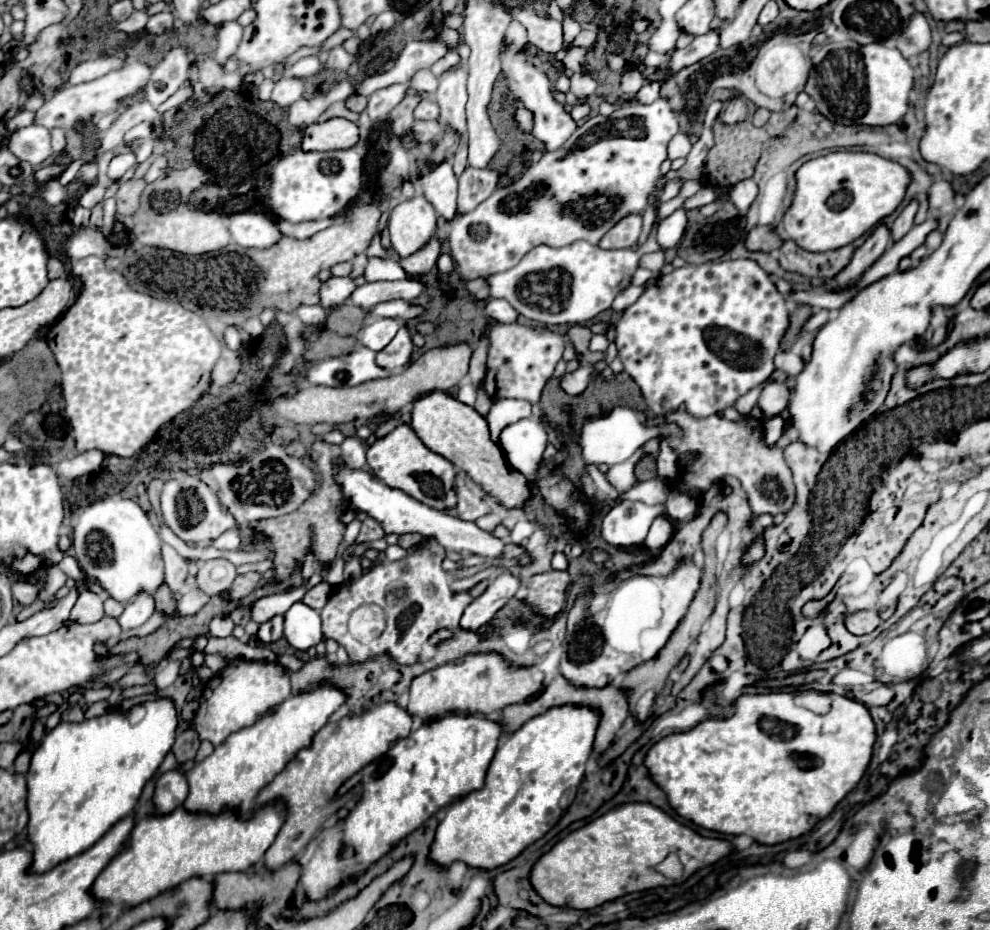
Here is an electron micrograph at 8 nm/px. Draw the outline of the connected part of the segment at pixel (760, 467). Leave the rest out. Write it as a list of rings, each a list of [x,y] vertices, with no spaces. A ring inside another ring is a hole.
[[[678,410],[674,414],[666,414],[666,422],[676,422],[684,430],[682,438],[670,440],[670,446],[676,450],[682,462],[682,478],[684,478],[682,488],[690,490],[692,494],[706,492],[710,488],[710,482],[716,482],[718,478],[724,478],[724,476],[734,476],[742,482],[750,508],[756,516],[762,516],[762,514],[776,516],[780,512],[786,514],[792,508],[794,496],[796,496],[792,472],[784,462],[782,450],[778,446],[766,446],[762,438],[762,428],[756,420],[740,426],[718,414],[708,416],[708,420],[696,420],[688,412]],[[692,452],[696,452],[698,458],[684,458],[686,454],[692,454]],[[768,482],[772,482],[776,488],[766,486]]]

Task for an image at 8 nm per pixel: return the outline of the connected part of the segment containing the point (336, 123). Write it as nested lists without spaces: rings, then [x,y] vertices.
[[[346,118],[326,120],[322,124],[312,124],[304,130],[301,148],[304,152],[326,152],[344,150],[358,142],[358,126]]]

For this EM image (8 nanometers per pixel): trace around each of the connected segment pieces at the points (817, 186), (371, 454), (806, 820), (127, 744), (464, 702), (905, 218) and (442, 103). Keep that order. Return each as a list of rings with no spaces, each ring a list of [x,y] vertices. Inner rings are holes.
[[[832,152],[818,156],[802,164],[802,168],[796,172],[796,194],[792,206],[782,218],[784,230],[790,240],[808,252],[828,252],[842,248],[858,240],[882,218],[890,216],[904,200],[910,182],[912,176],[904,166],[878,154]],[[834,192],[842,192],[842,204],[846,202],[846,206],[828,206],[828,200]]]
[[[408,424],[394,428],[388,436],[376,440],[376,444],[368,448],[368,466],[386,486],[398,488],[434,510],[446,512],[448,508],[456,508],[458,494],[454,490],[454,464],[444,456],[428,450]]]
[[[776,692],[776,694],[744,694],[736,700],[736,712],[730,718],[710,718],[700,722],[696,728],[688,730],[688,732],[678,732],[678,734],[670,734],[666,738],[662,738],[658,744],[654,744],[644,760],[646,768],[650,770],[654,782],[666,792],[670,806],[686,820],[694,822],[696,826],[702,826],[706,830],[714,830],[714,832],[722,832],[722,834],[732,834],[732,836],[740,836],[740,834],[750,834],[756,842],[760,844],[778,844],[778,842],[786,842],[792,838],[798,838],[806,832],[810,832],[822,818],[826,818],[836,804],[860,782],[862,774],[866,772],[870,758],[872,758],[872,750],[874,750],[874,742],[876,742],[876,726],[874,720],[868,712],[868,708],[856,700],[850,700],[846,696],[838,696],[832,694],[832,708],[828,714],[818,716],[806,708],[800,708],[794,704],[794,694],[786,694],[786,692]]]
[[[170,698],[146,702],[146,716],[138,724],[130,724],[128,714],[124,712],[108,710],[106,714],[80,724],[60,722],[56,728],[52,728],[34,750],[30,770],[26,774],[30,812],[28,842],[32,844],[34,856],[30,872],[46,872],[62,860],[78,856],[78,852],[84,852],[90,848],[90,844],[96,844],[118,820],[122,820],[122,816],[130,816],[144,784],[154,776],[164,756],[170,752],[176,738],[176,728],[178,714]]]
[[[470,654],[460,658],[454,664],[438,666],[418,678],[414,678],[410,686],[410,716],[420,716],[424,722],[436,720],[438,716],[450,712],[478,712],[490,714],[502,710],[510,704],[524,702],[542,686],[542,672],[534,668],[512,668],[498,654]]]
[[[912,200],[912,202],[902,210],[902,214],[894,220],[894,224],[890,226],[892,242],[898,242],[900,238],[904,238],[904,236],[910,232],[910,228],[914,226],[914,214],[916,214],[916,210],[918,210],[918,202]]]
[[[462,66],[454,72],[444,72],[436,90],[436,102],[440,106],[440,124],[444,128],[454,128],[454,132],[460,134],[462,142],[466,140],[466,80],[468,70]]]

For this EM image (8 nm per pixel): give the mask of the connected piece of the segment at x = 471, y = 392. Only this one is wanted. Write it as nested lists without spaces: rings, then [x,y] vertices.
[[[463,386],[458,390],[457,399],[460,402],[473,407],[476,401],[476,390],[474,387]]]

